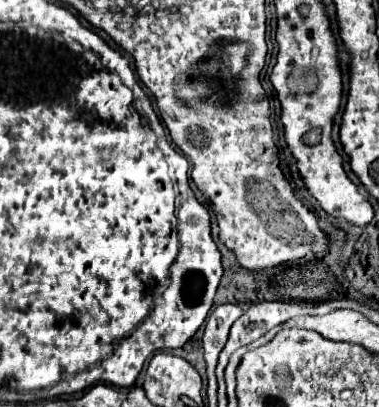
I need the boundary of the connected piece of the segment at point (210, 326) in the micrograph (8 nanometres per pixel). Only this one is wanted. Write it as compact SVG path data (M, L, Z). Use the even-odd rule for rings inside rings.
M225 303L215 307L205 323L205 333L203 341L227 341L231 325L241 317L241 309L233 303Z

